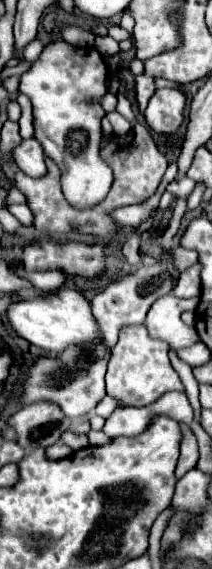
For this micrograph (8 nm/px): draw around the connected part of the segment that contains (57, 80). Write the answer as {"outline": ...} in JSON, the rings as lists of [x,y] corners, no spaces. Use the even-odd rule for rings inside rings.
{"outline":[[[56,40],[56,42],[50,42],[44,48],[44,52],[40,54],[40,58],[30,64],[30,70],[20,76],[20,92],[30,98],[32,110],[34,110],[34,130],[36,130],[34,138],[42,144],[46,156],[50,156],[52,160],[58,162],[60,170],[64,172],[62,174],[62,192],[64,192],[66,200],[76,208],[96,206],[98,202],[102,202],[106,198],[110,184],[112,184],[112,170],[100,158],[100,140],[102,140],[100,122],[106,116],[106,112],[100,102],[86,104],[86,98],[98,98],[98,100],[104,98],[104,94],[108,92],[106,90],[108,74],[110,74],[108,64],[96,48],[78,48],[68,42]]]}

